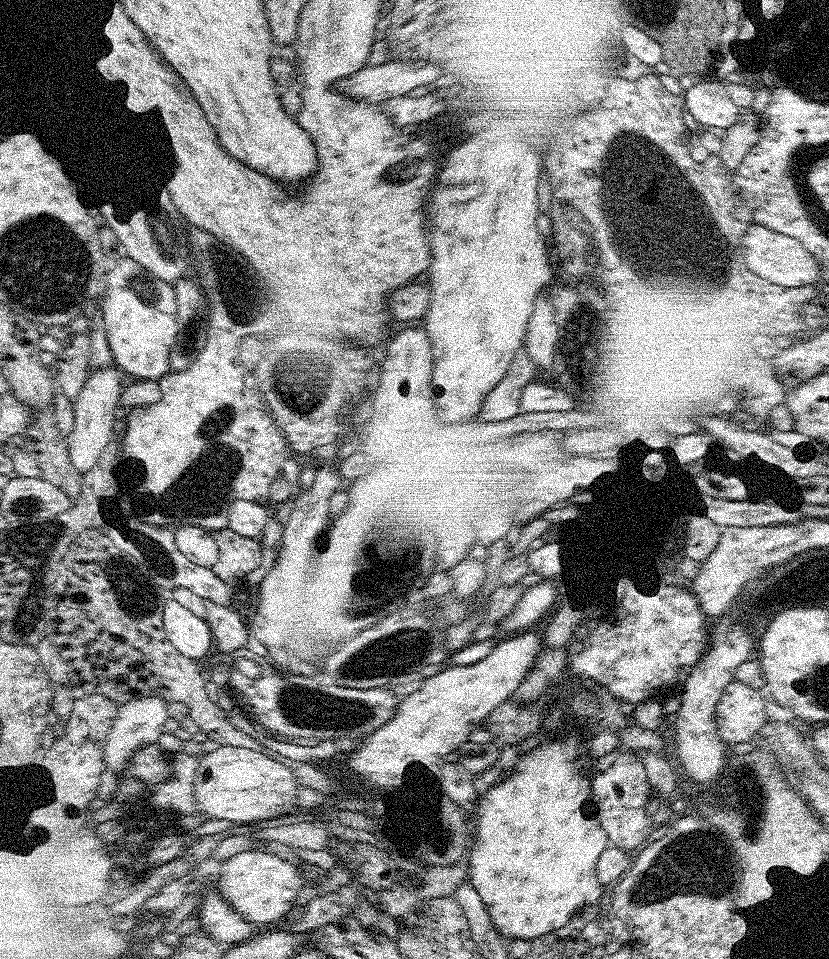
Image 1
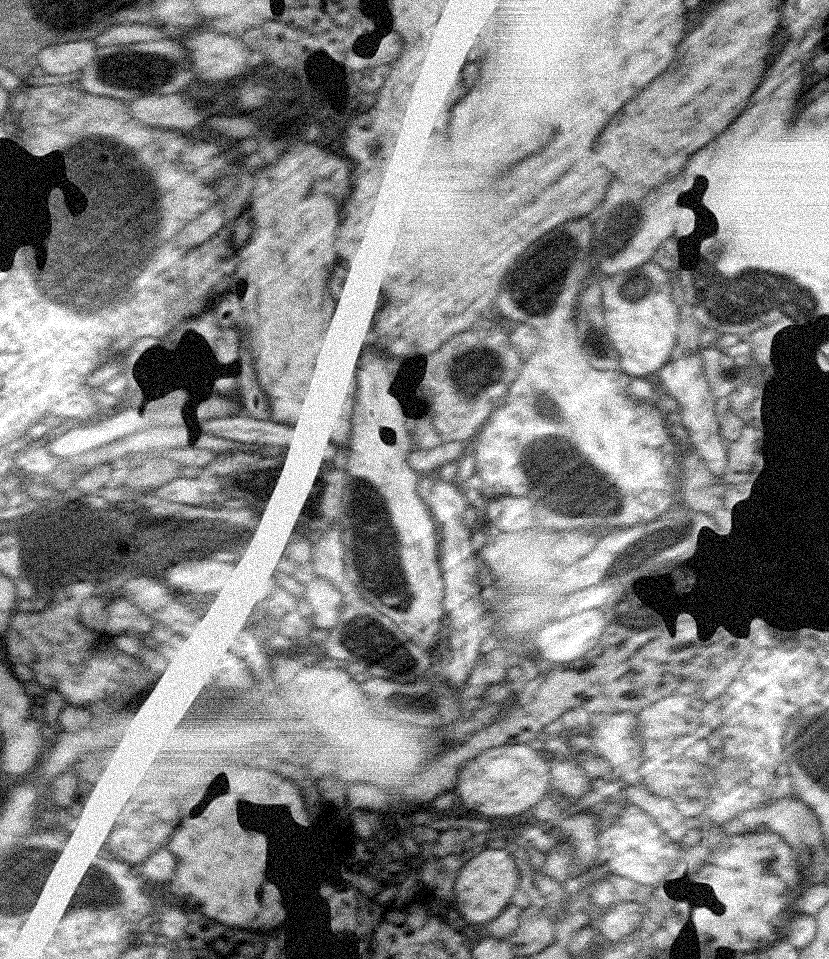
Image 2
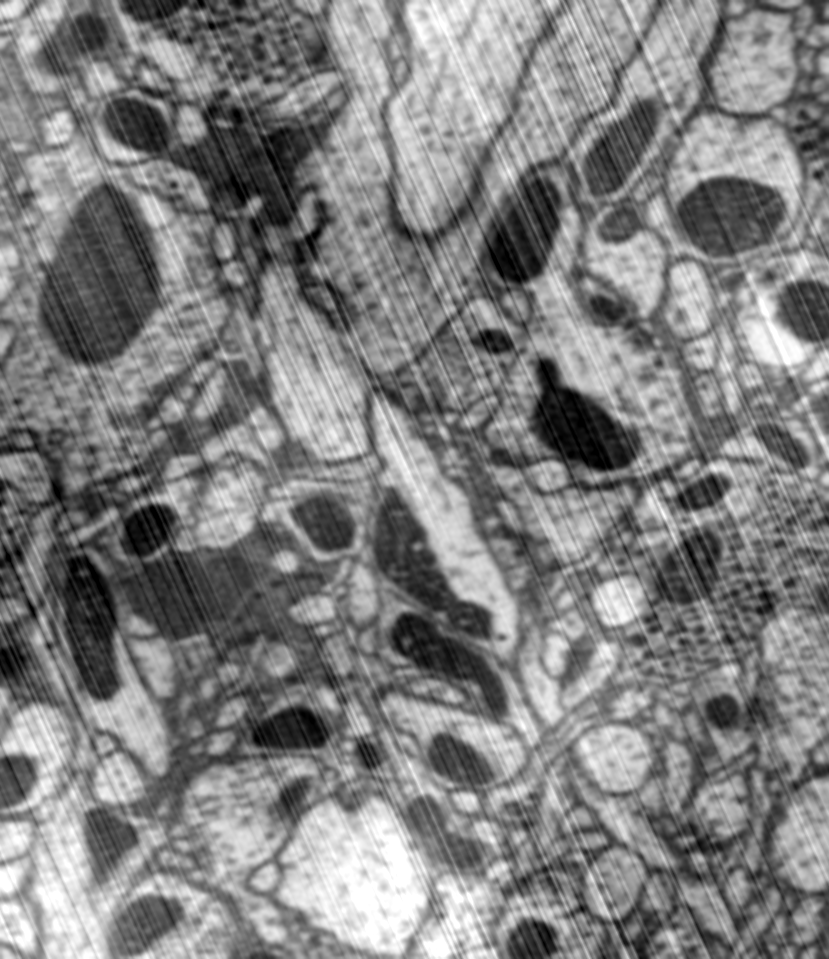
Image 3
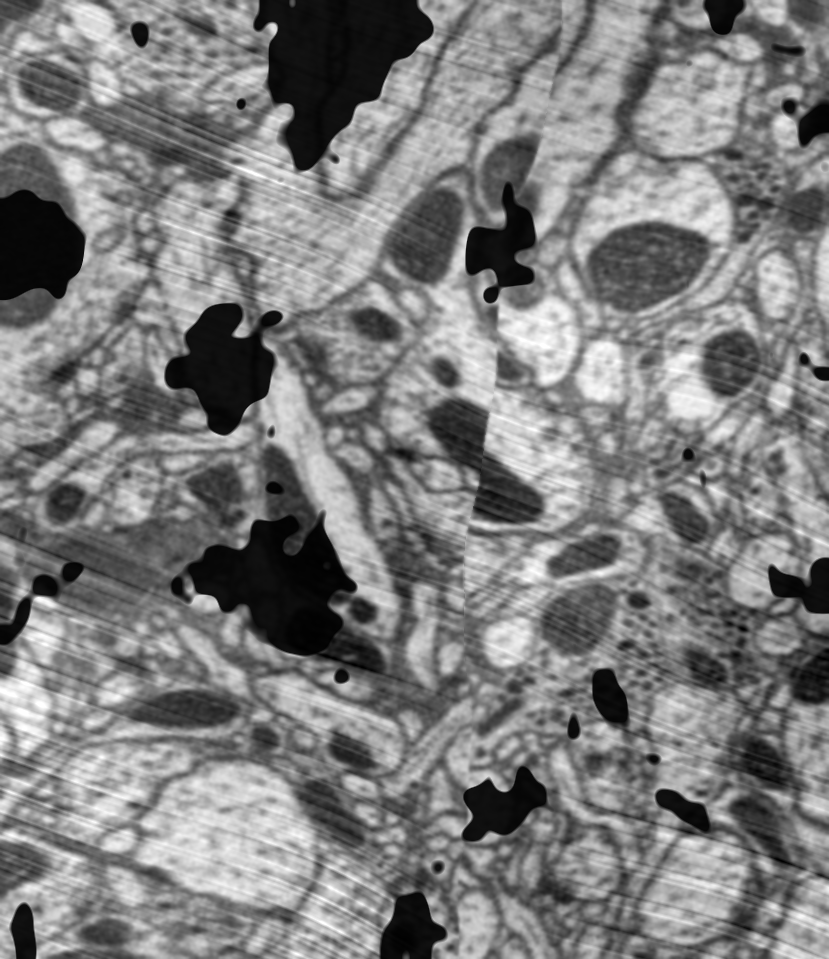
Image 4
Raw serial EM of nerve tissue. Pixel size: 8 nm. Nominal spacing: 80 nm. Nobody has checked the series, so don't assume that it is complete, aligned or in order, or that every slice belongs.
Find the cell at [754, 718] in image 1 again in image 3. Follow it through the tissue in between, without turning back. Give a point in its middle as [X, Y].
[116, 780]

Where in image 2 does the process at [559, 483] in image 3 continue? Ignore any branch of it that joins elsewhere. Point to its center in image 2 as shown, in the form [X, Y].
[509, 515]

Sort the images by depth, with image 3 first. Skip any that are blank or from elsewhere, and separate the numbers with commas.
3, 4, 2, 1

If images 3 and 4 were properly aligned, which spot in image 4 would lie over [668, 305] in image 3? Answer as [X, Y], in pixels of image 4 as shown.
[582, 368]

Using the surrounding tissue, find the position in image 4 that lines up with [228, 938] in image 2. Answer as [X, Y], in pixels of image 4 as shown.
[210, 907]

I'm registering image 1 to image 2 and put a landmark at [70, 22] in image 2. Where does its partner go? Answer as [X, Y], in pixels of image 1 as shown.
[640, 9]

